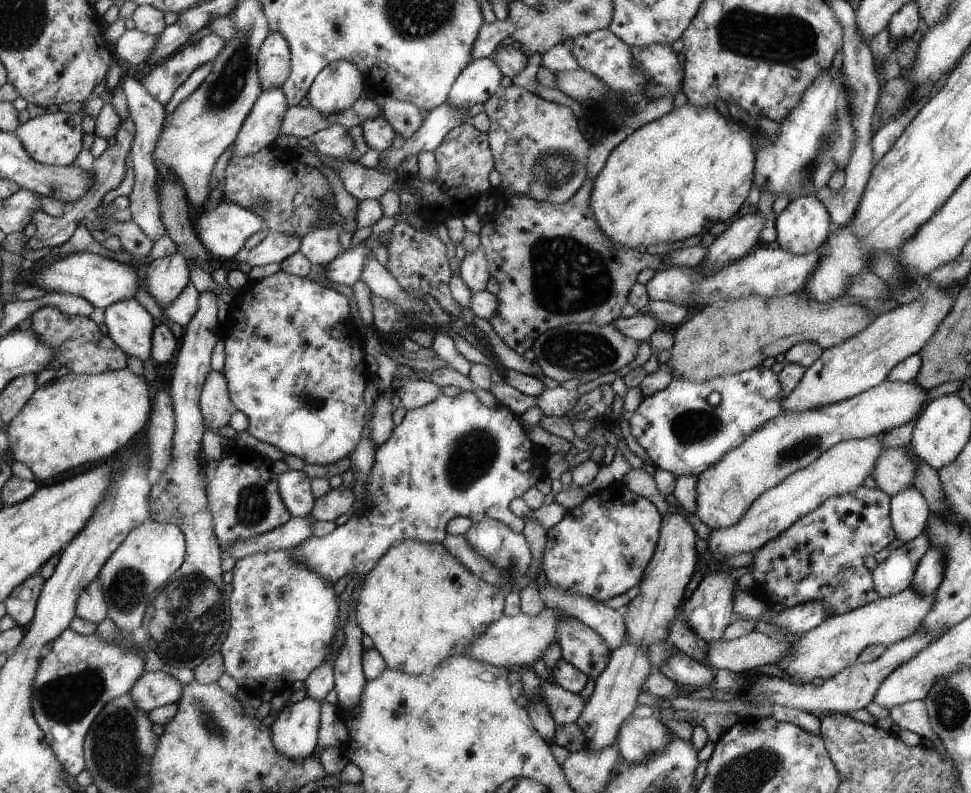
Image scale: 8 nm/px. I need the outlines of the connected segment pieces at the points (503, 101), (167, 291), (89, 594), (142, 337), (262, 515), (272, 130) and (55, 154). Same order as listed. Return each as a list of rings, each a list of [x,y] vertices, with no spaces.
[[[517,85],[498,88],[484,104],[484,113],[491,120],[487,134],[492,143],[493,157],[497,159],[495,169],[500,173],[502,190],[519,195],[528,195],[537,201],[559,205],[569,201],[585,184],[588,164],[588,142],[578,129],[578,118],[574,111],[560,103],[540,98],[536,93]]]
[[[177,252],[148,264],[142,274],[142,286],[165,309],[190,283],[190,262]]]
[[[98,577],[82,593],[78,605],[78,614],[84,620],[96,623],[98,626],[110,617],[109,602],[107,601],[107,594],[104,590],[101,577]]]
[[[136,297],[115,302],[105,312],[110,336],[125,352],[142,362],[151,356],[154,317]]]
[[[237,446],[229,450],[223,460],[206,461],[207,499],[214,517],[218,542],[228,549],[237,541],[268,533],[284,525],[292,514],[280,493],[279,474],[272,471],[274,461],[256,452],[245,451]]]
[[[283,87],[264,91],[234,139],[231,156],[241,159],[274,142],[289,107]]]
[[[79,110],[78,114],[67,111],[58,111],[55,114],[30,119],[18,130],[18,136],[24,141],[28,152],[45,165],[70,166],[77,162],[80,152],[85,149],[84,118],[86,112]]]

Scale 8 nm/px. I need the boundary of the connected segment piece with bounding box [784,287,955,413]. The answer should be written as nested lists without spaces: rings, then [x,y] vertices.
[[[928,287],[919,300],[901,305],[876,317],[873,324],[862,333],[825,349],[821,357],[809,366],[798,386],[784,398],[784,412],[800,413],[820,409],[826,405],[848,400],[888,379],[889,372],[898,362],[920,352],[937,332],[938,325],[953,308],[952,293],[948,289]]]

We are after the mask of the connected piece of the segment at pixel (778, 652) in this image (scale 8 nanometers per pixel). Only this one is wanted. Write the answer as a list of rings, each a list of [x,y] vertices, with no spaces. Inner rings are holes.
[[[755,629],[738,638],[722,638],[708,644],[708,666],[714,670],[726,668],[737,674],[750,671],[756,666],[775,663],[791,649],[790,643],[777,642]]]

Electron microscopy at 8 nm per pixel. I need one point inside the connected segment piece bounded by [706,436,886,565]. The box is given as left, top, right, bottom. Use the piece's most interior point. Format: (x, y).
(840, 469)

